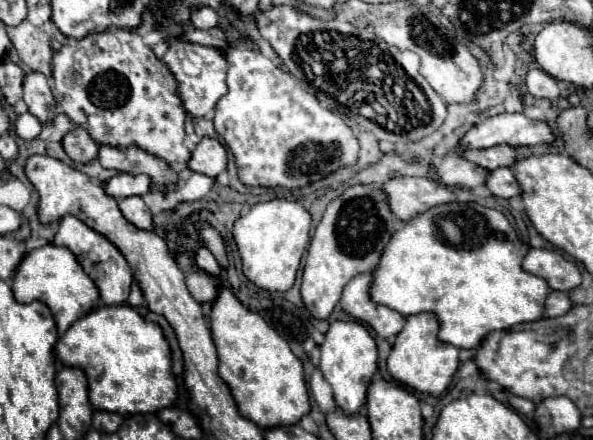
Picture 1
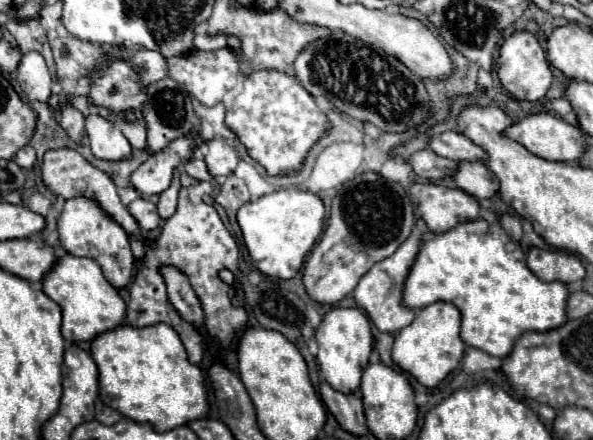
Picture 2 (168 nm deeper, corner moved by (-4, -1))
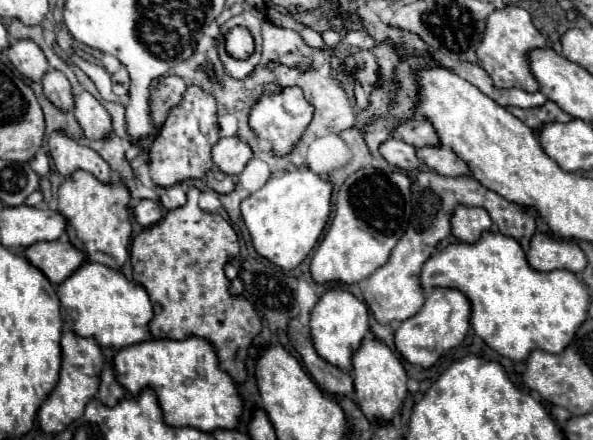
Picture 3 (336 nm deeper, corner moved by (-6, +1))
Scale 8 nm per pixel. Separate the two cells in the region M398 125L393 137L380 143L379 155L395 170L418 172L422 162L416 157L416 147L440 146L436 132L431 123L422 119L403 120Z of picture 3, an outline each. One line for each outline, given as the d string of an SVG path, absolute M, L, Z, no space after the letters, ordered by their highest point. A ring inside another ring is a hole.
M403 120L393 130L393 137L399 141L407 142L413 147L440 146L437 141L436 132L429 122L418 120Z
M391 137L386 142L380 143L378 151L379 155L395 170L415 173L422 165L422 162L416 157L416 147L399 141L398 138Z

